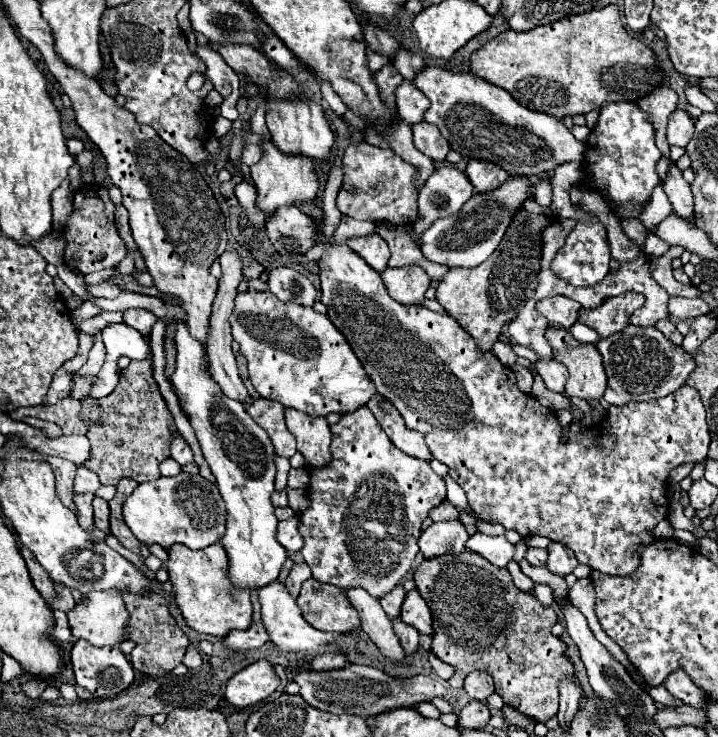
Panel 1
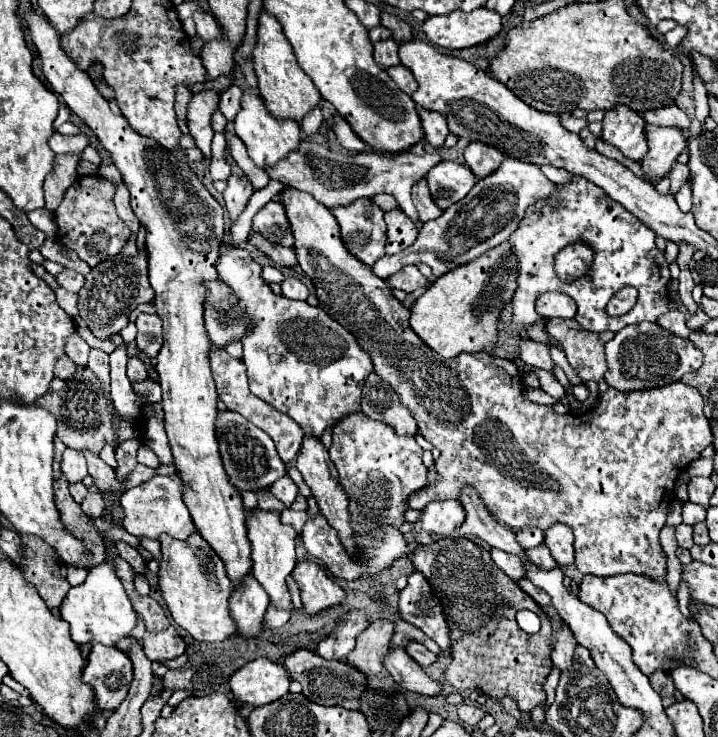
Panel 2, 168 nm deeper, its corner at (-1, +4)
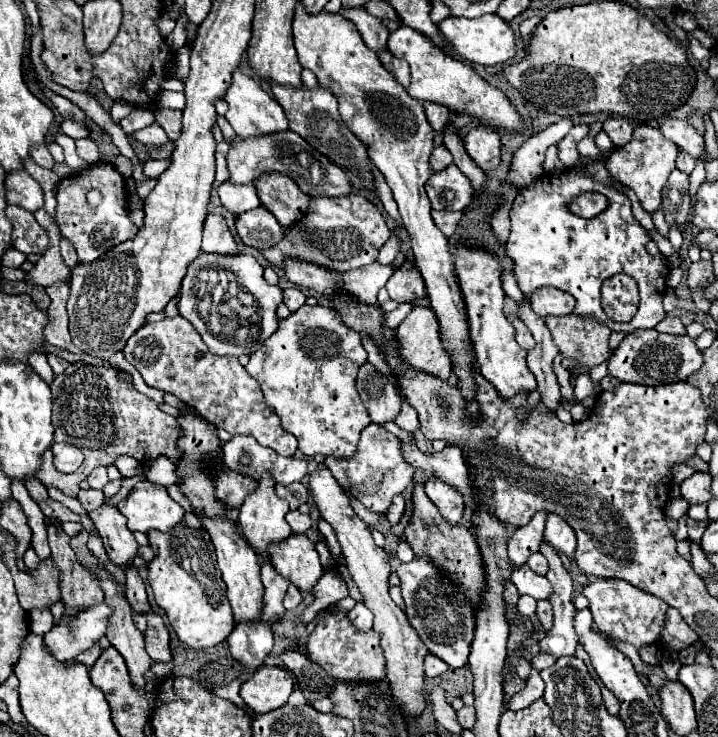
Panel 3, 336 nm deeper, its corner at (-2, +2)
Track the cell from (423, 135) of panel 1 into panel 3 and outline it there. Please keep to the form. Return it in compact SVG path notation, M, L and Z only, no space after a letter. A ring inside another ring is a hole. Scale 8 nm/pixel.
M429 101L423 103L423 107L425 107L425 113L427 113L427 119L429 119L431 127L433 127L435 131L443 131L443 127L445 127L447 121L449 121L449 109L443 107L443 105L429 103Z

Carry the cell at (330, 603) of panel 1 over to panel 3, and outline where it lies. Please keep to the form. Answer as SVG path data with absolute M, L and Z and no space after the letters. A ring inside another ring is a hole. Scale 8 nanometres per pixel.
M291 533L287 541L271 545L271 565L301 591L311 591L323 575L315 545L305 533Z

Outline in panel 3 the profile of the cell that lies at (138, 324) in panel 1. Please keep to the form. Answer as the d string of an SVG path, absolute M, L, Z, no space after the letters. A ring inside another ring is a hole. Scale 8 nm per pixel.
M181 315L143 325L129 337L123 355L149 387L173 393L177 399L197 409L215 427L221 427L231 435L251 435L259 445L269 447L283 457L295 455L297 439L281 427L279 417L265 405L259 383L245 373L237 357L209 353L195 327Z

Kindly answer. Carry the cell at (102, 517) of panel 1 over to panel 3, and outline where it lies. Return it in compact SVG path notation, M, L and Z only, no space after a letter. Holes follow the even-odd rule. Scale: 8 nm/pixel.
M95 489L79 491L77 499L81 501L81 505L83 505L83 509L85 509L87 513L99 509L99 505L103 505L103 501L105 501L105 499L103 499L103 491L95 491Z

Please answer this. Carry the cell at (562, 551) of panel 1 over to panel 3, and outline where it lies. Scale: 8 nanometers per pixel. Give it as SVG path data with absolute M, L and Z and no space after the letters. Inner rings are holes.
M555 513L547 515L545 521L545 541L553 545L555 551L563 551L567 555L573 555L575 551L575 533L563 517L555 517Z

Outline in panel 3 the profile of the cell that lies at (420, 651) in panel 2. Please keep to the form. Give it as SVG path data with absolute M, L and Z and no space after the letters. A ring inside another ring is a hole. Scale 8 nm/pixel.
M431 653L425 657L425 675L427 675L427 677L439 677L439 675L443 675L447 669L449 669L449 665L443 663L439 657L435 657L435 655L431 655Z

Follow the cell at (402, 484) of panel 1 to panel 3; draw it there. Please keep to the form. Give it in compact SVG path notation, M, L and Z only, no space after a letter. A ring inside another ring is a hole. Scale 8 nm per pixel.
M371 423L361 431L357 453L351 459L337 461L333 457L327 457L325 465L335 475L337 483L343 489L349 489L369 511L385 513L391 505L393 495L403 493L403 489L413 481L413 473L415 473L415 469L409 463L405 463L405 459L401 457L399 443L401 441L395 435Z

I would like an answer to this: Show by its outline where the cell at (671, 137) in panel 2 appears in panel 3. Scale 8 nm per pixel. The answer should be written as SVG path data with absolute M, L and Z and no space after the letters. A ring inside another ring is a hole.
M641 125L635 129L633 139L627 145L615 147L611 151L609 159L605 161L605 167L613 179L617 179L621 185L633 189L641 207L653 215L661 205L661 189L665 187L669 173L675 169L677 151L679 151L679 147L675 143L671 143L669 139L665 139L659 129Z

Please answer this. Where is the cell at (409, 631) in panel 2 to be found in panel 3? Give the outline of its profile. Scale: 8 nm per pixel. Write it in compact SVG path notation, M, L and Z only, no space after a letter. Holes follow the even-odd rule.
M319 465L317 473L313 473L309 477L309 489L313 493L313 499L315 499L315 505L321 513L321 517L337 533L337 539L341 543L341 549L343 549L343 555L345 555L345 561L347 561L347 569L349 569L353 581L357 583L359 591L365 597L363 603L375 615L373 629L381 633L381 647L383 647L385 659L387 659L387 681L391 685L391 697L395 697L395 701L399 701L399 709L403 709L403 717L407 717L407 721L417 719L423 713L425 705L427 705L423 659L429 651L423 645L423 641L419 639L419 635L415 633L415 629L411 629L411 625L407 621L407 615L389 597L387 577L391 573L391 567L389 567L389 561L387 561L387 553L381 547L375 545L375 541L371 537L371 531L357 517L357 513L353 511L345 491L341 489L341 485L337 485L335 477L331 475L331 471L327 467Z

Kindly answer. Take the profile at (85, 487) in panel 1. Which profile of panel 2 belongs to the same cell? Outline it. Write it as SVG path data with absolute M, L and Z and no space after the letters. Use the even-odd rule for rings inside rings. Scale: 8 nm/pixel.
M66 448L66 451L64 451L60 469L70 483L82 481L82 479L88 475L86 459L80 455L80 451L76 451L76 449L72 448Z

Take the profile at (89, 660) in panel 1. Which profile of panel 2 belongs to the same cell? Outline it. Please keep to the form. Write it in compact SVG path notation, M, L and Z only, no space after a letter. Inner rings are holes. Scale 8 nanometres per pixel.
M94 643L82 671L82 681L94 689L100 709L114 711L130 689L130 679L134 677L132 669L130 657L124 651Z

